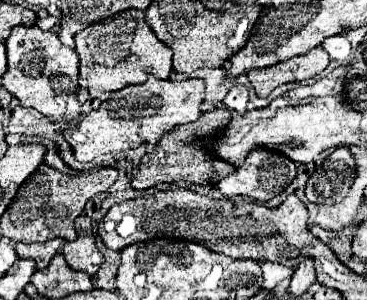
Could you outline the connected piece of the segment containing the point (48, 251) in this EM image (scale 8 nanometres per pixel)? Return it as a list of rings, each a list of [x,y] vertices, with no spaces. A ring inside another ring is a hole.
[[[52,239],[46,243],[16,243],[16,255],[20,259],[34,259],[36,261],[36,269],[44,271],[50,263],[50,259],[60,251],[60,245],[64,241],[62,239]]]

